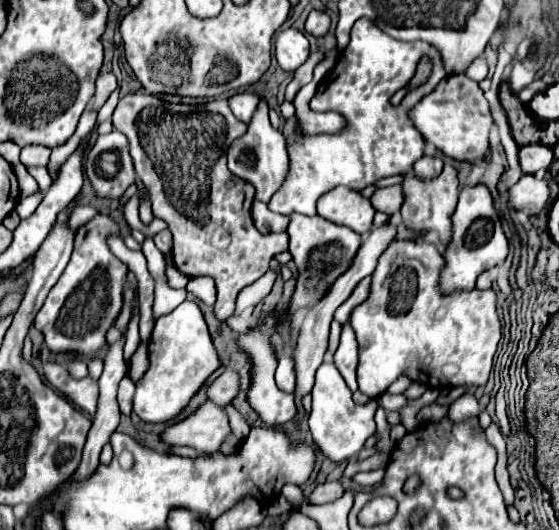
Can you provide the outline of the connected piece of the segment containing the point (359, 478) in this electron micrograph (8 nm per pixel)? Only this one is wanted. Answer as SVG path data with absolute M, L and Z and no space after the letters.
M385 467L375 469L375 471L367 471L367 473L357 473L353 475L353 483L359 487L371 487L375 483L379 483L385 477Z

